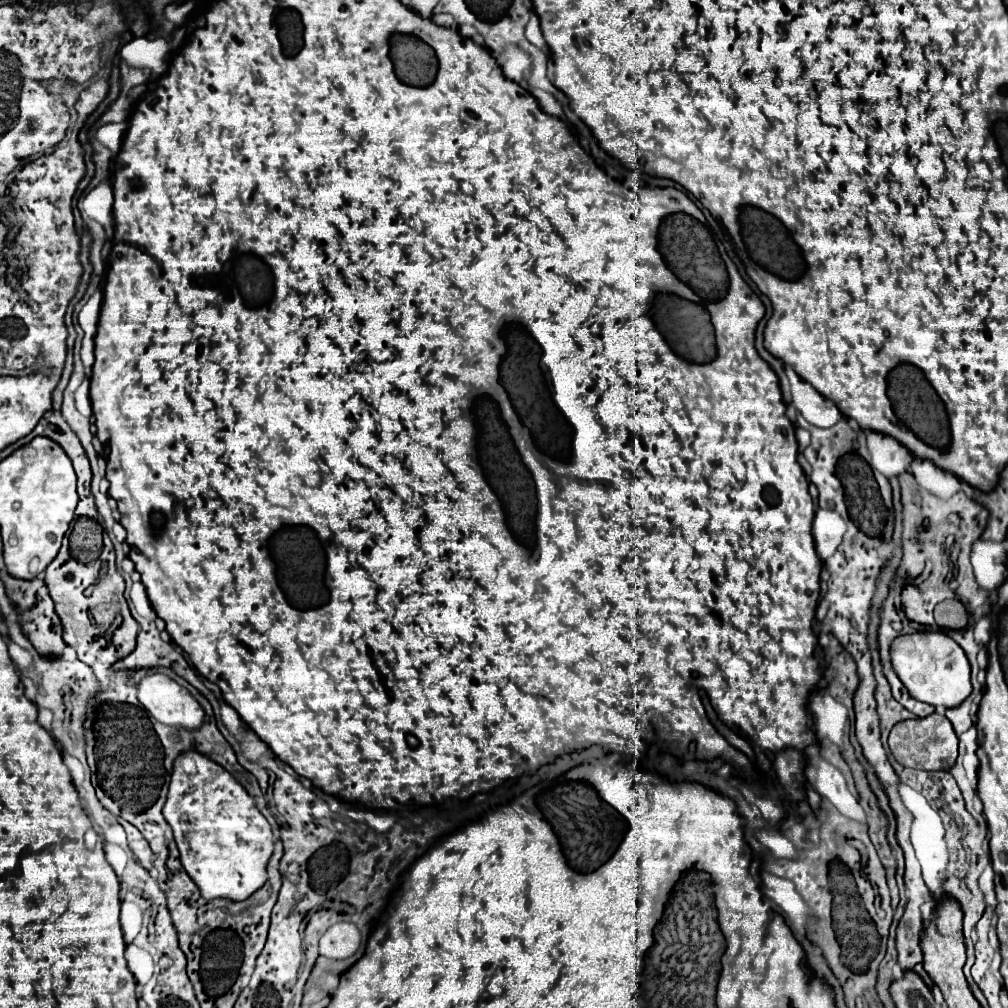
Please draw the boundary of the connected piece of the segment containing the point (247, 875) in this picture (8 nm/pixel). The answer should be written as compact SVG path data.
M190 752L190 758L174 760L168 798L164 804L164 818L174 830L174 840L180 850L180 860L184 870L196 882L196 886L200 888L200 894L206 900L224 898L232 902L242 902L266 884L268 880L266 866L274 848L272 828L256 808L254 798L242 788L242 784L228 770L224 770L214 760L198 752Z

